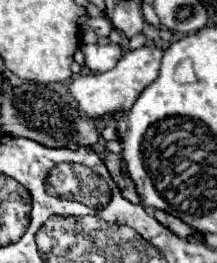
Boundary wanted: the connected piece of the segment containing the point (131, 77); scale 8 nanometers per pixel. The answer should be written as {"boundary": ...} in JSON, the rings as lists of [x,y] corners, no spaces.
{"boundary":[[[142,46],[138,50],[128,50],[120,58],[120,62],[108,72],[74,76],[68,90],[70,90],[72,98],[78,102],[78,108],[90,118],[108,116],[114,110],[128,110],[136,102],[136,98],[142,94],[142,90],[158,78],[162,56],[164,56],[164,50],[158,46]]]}

